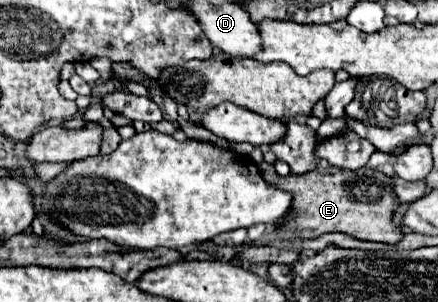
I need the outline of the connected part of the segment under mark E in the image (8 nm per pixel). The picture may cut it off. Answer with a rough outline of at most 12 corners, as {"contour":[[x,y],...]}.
{"contour":[[373,169],[265,181],[293,195],[281,231],[395,245],[399,203]]}

